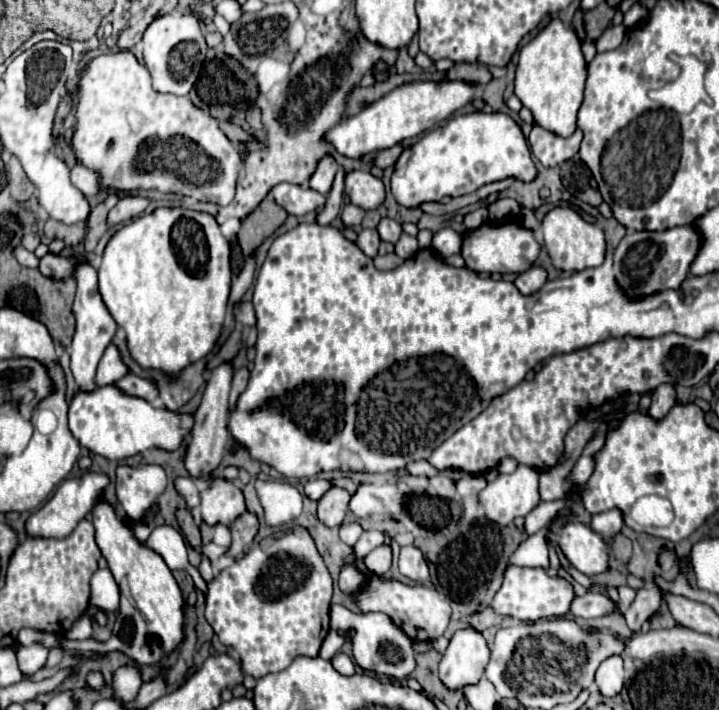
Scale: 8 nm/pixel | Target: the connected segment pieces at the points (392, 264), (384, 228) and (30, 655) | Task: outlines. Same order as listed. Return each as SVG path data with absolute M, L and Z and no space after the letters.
M388 253L388 255L384 255L384 257L376 257L374 259L374 265L378 267L378 269L382 269L382 271L386 271L386 269L396 269L398 265L402 265L404 263L404 259L402 257L398 257L396 253Z
M382 219L380 225L378 225L378 233L380 233L380 239L382 241L390 241L390 243L396 243L402 235L402 225L394 219Z
M32 643L28 647L18 647L16 649L16 657L18 657L18 667L20 667L24 679L28 679L38 669L42 669L46 665L48 649L42 643Z

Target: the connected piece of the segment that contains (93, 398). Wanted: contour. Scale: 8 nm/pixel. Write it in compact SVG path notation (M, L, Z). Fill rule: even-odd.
M106 385L92 393L80 393L78 397L74 397L70 403L68 421L70 431L80 441L80 445L84 445L96 455L118 461L152 447L174 451L182 443L182 439L190 435L194 417L178 415L166 409L154 409L144 399L124 395L114 385Z

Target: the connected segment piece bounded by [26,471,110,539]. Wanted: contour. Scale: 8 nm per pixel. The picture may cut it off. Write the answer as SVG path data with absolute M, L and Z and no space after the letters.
M86 471L82 477L72 477L62 481L56 493L52 495L52 499L40 511L30 515L30 519L26 521L28 533L32 537L54 537L54 539L68 537L78 525L78 521L84 519L94 509L94 505L102 499L108 483L110 483L110 477L106 473L94 473L94 471Z

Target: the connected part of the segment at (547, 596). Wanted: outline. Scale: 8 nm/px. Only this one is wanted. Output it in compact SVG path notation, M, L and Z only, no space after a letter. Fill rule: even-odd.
M512 565L506 569L504 583L494 595L492 609L494 613L502 617L512 617L514 621L522 623L534 623L538 619L550 619L550 617L564 617L570 615L570 605L574 599L572 585L562 577L550 577L544 569L532 569L532 567L518 567Z

